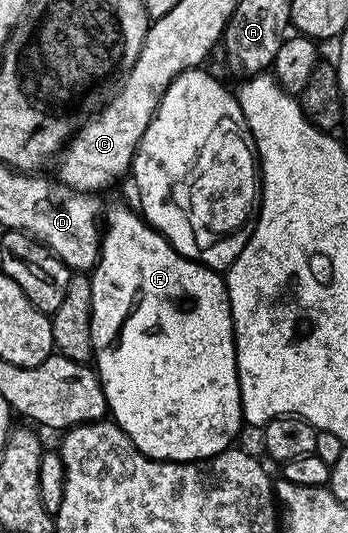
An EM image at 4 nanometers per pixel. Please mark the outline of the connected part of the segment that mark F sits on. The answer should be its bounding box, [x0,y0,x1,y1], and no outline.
[91,205,243,461]

